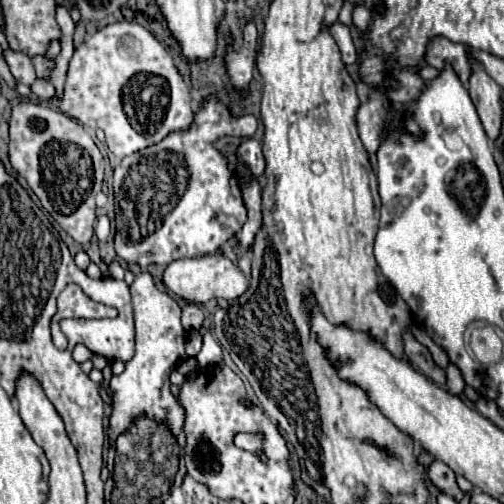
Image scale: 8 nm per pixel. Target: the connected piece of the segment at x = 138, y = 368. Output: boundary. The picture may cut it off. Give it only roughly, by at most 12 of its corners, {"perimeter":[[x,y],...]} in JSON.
{"perimeter":[[151,273],[133,281],[135,355],[113,375],[109,425],[139,413],[165,421],[184,468],[185,411],[161,401],[185,359],[181,307]]}

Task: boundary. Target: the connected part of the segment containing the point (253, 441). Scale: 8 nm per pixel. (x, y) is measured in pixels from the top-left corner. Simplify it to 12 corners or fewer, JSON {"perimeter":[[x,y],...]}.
{"perimeter":[[259,433],[235,435],[235,445],[255,453],[263,463],[263,435]]}

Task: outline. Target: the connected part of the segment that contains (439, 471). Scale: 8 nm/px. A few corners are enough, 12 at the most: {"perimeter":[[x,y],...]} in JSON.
{"perimeter":[[441,461],[429,465],[429,479],[461,501],[455,473]]}

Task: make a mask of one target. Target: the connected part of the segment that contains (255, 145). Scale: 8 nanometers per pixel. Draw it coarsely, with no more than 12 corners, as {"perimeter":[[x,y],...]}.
{"perimeter":[[247,139],[237,157],[253,177],[263,177],[261,143]]}

